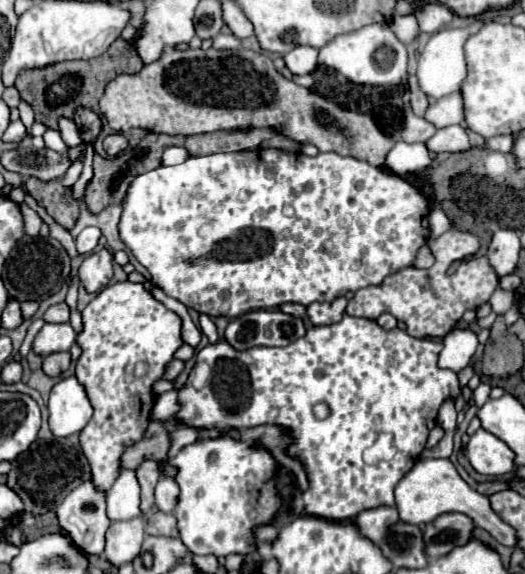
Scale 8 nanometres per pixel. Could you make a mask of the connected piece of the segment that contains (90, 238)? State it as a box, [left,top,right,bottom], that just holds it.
[75,227,101,255]

